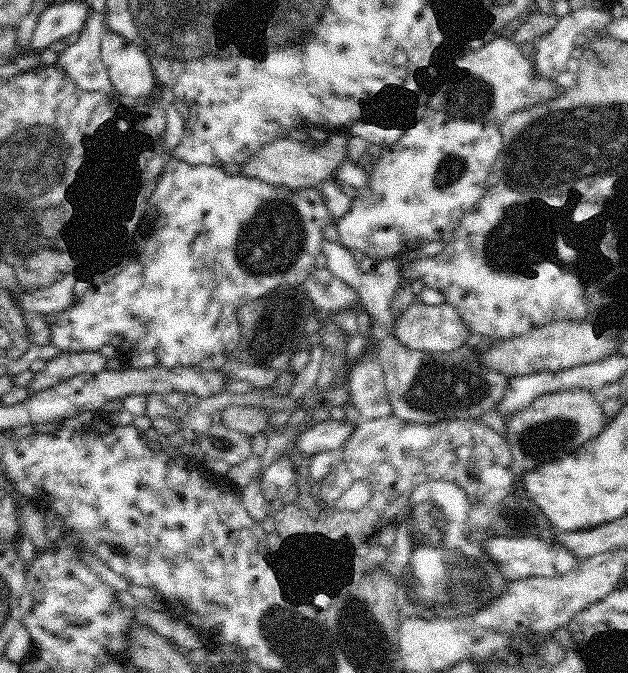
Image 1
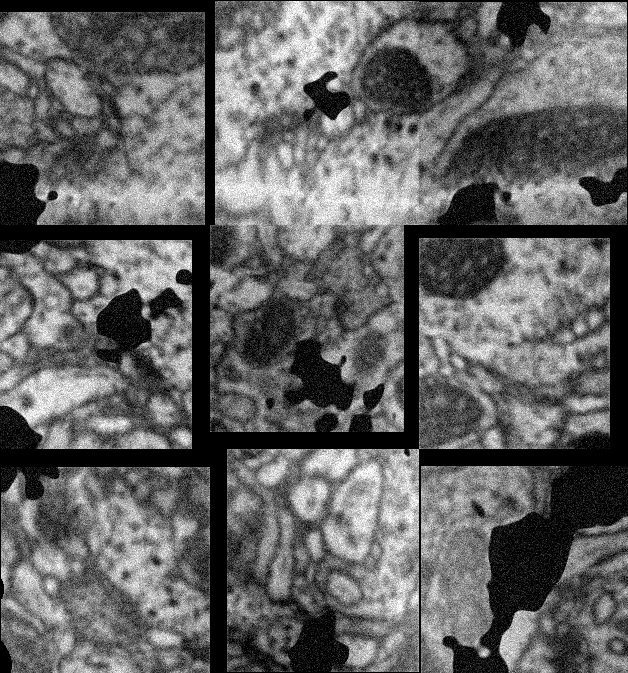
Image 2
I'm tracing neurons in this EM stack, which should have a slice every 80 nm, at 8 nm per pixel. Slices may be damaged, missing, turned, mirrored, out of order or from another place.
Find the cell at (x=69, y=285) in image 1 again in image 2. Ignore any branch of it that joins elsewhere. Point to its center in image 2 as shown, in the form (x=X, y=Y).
(x=84, y=282)

